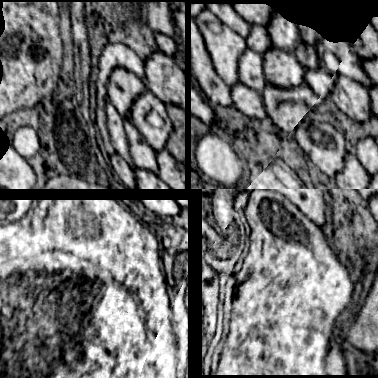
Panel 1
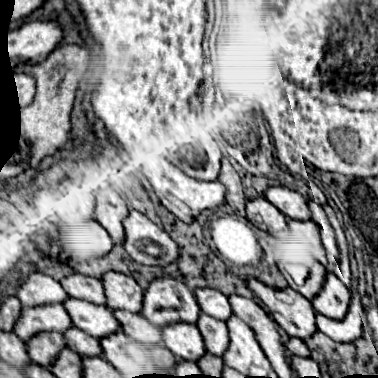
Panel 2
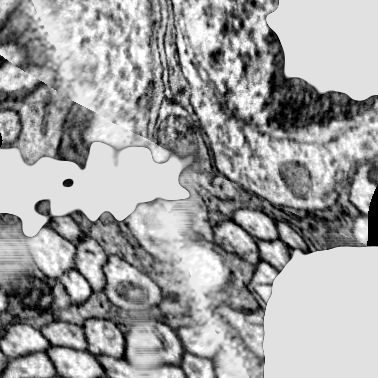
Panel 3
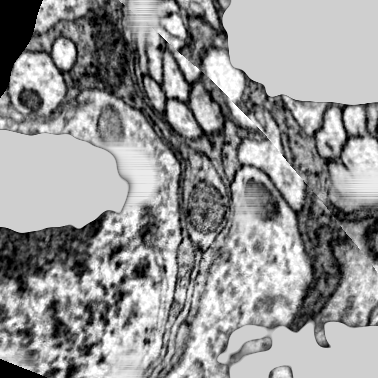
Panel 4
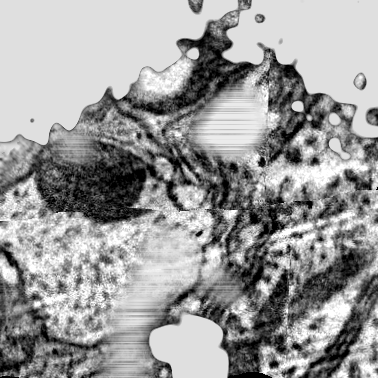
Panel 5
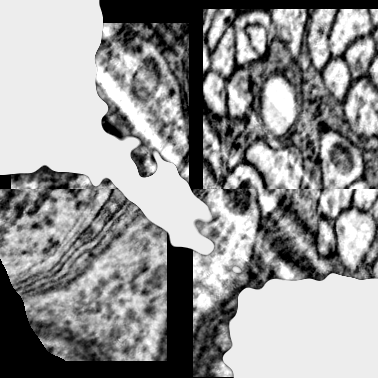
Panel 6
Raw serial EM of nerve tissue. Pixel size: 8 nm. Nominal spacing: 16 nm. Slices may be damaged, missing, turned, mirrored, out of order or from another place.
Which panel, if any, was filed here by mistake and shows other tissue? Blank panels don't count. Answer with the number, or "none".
5

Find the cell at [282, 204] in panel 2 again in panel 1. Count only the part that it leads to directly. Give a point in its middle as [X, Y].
[149, 184]

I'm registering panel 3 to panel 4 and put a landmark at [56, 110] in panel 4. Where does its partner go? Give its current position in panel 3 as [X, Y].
[353, 176]

